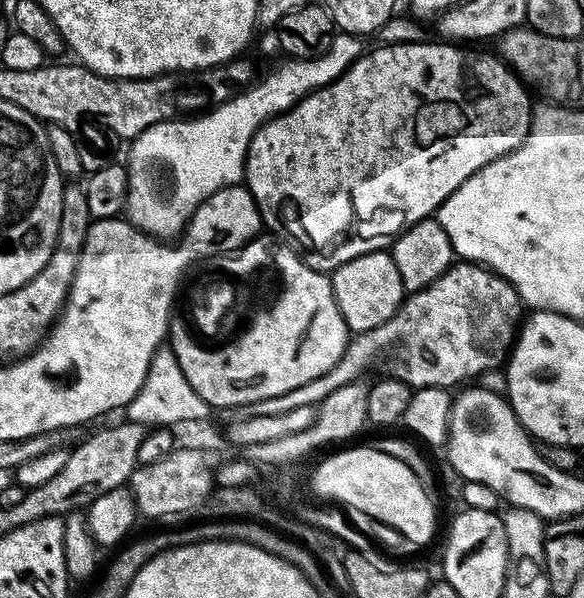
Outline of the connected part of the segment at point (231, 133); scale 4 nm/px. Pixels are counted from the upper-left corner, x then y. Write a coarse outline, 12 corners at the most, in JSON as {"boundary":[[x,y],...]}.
{"boundary":[[367,50],[284,61],[132,140],[123,210],[162,241],[244,180],[251,137]]}

